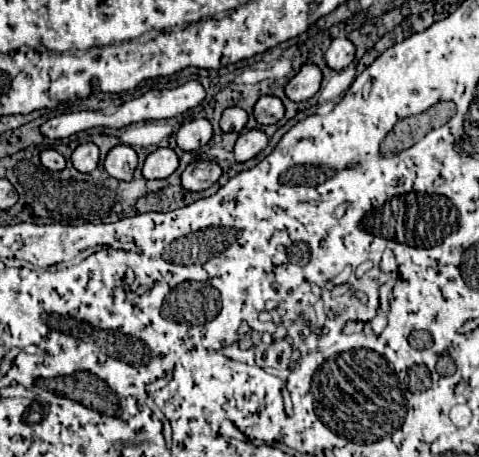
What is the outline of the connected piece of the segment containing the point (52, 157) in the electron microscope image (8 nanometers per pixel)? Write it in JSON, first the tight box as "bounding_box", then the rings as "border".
{"bounding_box":[41,149,65,171],"border":[[[45,149],[41,153],[41,163],[43,167],[47,167],[49,171],[63,171],[65,169],[65,159],[61,153],[57,153],[55,149]]]}

